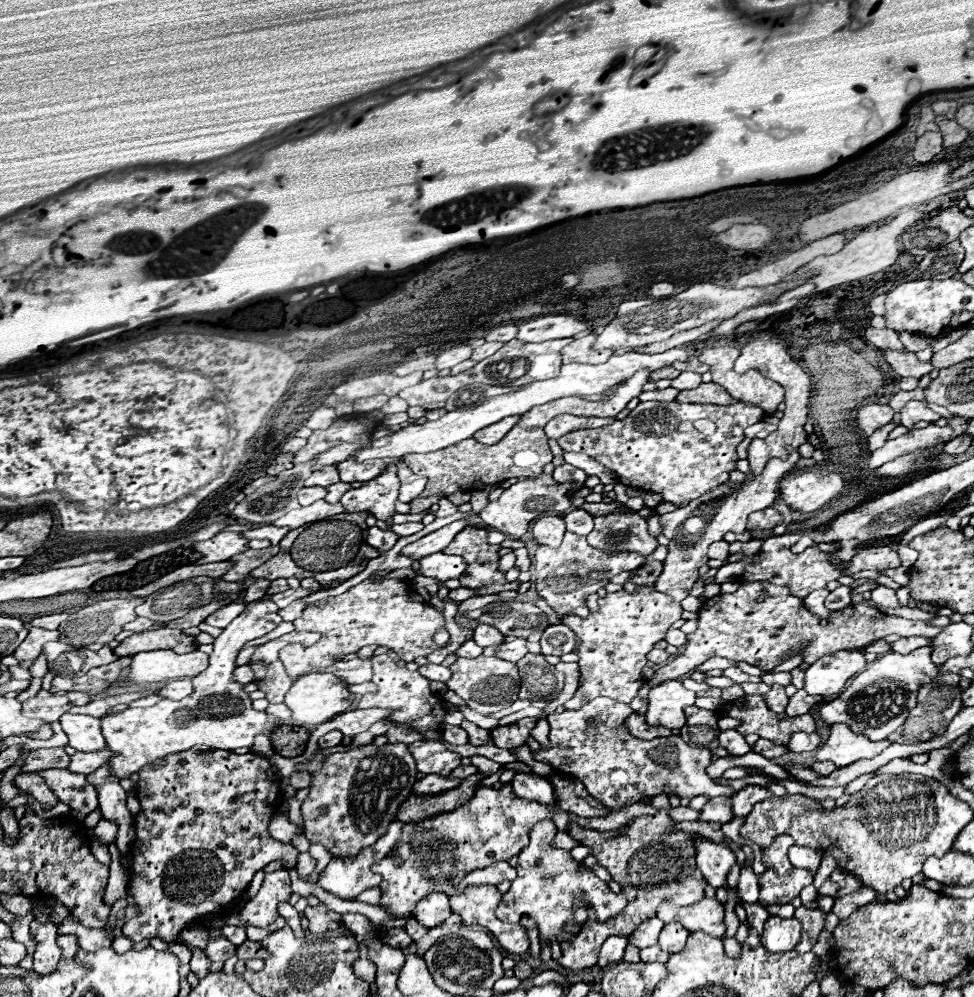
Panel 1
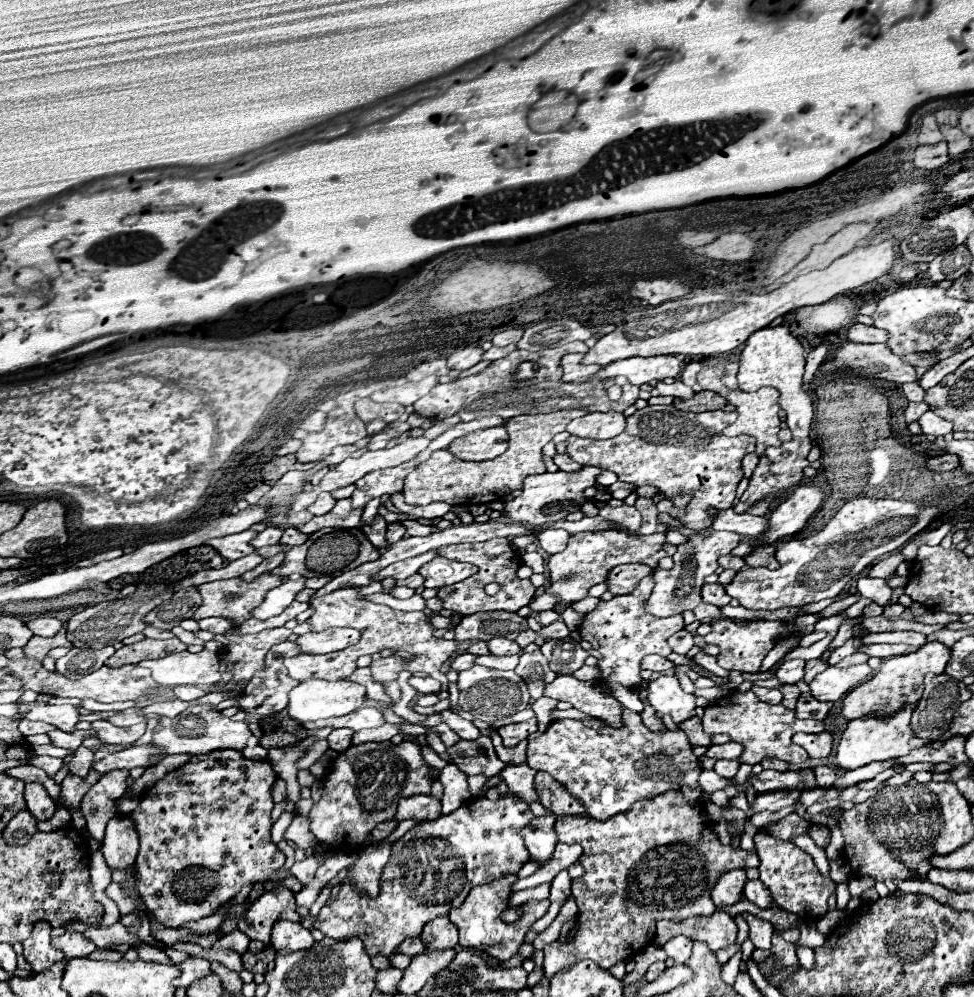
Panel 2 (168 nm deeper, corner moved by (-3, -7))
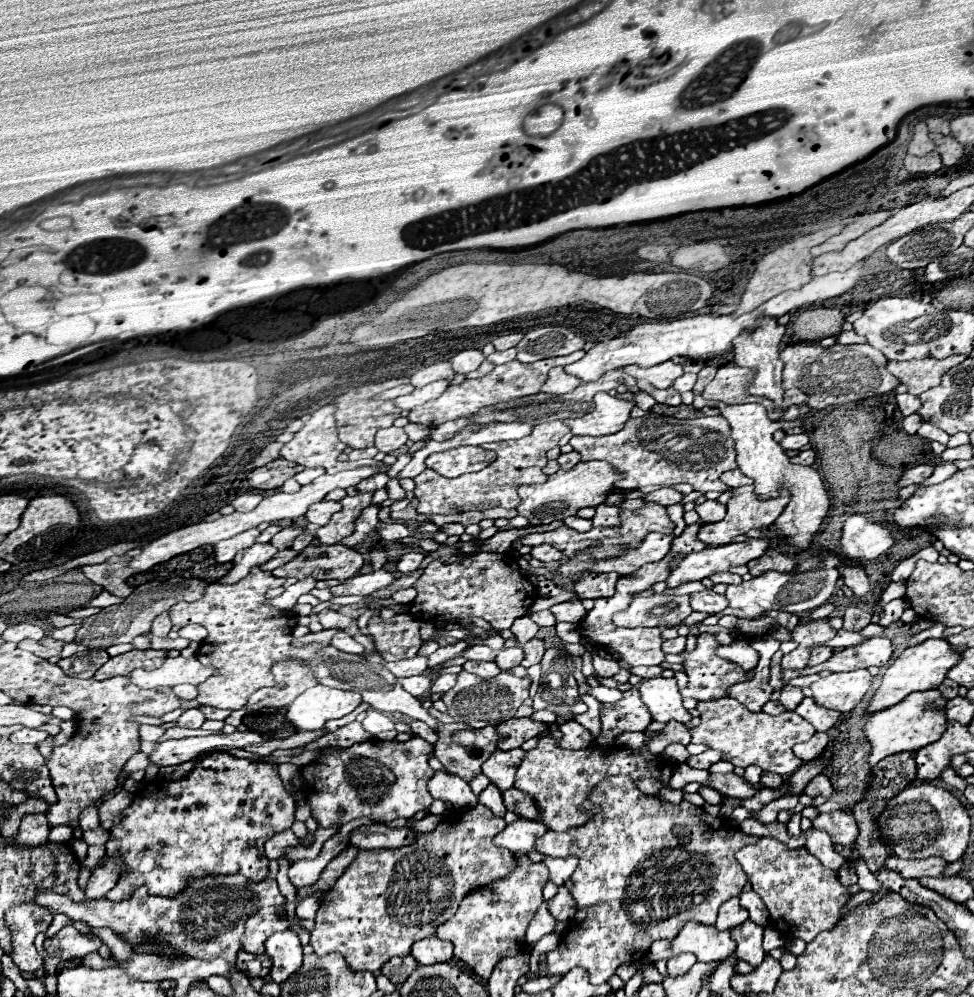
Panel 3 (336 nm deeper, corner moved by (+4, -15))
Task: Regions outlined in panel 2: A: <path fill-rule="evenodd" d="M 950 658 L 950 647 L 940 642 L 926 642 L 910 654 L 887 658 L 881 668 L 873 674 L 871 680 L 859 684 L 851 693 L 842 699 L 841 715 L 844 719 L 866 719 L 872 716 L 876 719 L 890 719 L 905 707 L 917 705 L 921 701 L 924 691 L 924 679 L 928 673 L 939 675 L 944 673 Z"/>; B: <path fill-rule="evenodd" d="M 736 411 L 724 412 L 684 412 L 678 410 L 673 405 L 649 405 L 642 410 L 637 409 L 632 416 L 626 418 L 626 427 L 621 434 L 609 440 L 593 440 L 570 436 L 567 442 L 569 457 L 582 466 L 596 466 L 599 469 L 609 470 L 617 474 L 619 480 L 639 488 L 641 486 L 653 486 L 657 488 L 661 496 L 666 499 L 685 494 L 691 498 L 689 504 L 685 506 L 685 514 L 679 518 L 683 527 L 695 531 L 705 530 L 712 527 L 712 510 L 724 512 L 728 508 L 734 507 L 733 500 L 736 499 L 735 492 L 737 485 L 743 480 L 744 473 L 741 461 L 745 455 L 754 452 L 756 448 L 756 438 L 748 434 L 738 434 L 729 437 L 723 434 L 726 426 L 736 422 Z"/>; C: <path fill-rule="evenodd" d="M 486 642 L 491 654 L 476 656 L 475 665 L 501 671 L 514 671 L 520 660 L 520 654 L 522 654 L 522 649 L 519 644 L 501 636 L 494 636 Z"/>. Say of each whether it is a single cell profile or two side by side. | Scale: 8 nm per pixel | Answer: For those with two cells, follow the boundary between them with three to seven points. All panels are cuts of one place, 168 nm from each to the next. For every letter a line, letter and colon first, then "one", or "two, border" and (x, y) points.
A: one
B: one
C: two, border (491, 654), (517, 653), (519, 655)

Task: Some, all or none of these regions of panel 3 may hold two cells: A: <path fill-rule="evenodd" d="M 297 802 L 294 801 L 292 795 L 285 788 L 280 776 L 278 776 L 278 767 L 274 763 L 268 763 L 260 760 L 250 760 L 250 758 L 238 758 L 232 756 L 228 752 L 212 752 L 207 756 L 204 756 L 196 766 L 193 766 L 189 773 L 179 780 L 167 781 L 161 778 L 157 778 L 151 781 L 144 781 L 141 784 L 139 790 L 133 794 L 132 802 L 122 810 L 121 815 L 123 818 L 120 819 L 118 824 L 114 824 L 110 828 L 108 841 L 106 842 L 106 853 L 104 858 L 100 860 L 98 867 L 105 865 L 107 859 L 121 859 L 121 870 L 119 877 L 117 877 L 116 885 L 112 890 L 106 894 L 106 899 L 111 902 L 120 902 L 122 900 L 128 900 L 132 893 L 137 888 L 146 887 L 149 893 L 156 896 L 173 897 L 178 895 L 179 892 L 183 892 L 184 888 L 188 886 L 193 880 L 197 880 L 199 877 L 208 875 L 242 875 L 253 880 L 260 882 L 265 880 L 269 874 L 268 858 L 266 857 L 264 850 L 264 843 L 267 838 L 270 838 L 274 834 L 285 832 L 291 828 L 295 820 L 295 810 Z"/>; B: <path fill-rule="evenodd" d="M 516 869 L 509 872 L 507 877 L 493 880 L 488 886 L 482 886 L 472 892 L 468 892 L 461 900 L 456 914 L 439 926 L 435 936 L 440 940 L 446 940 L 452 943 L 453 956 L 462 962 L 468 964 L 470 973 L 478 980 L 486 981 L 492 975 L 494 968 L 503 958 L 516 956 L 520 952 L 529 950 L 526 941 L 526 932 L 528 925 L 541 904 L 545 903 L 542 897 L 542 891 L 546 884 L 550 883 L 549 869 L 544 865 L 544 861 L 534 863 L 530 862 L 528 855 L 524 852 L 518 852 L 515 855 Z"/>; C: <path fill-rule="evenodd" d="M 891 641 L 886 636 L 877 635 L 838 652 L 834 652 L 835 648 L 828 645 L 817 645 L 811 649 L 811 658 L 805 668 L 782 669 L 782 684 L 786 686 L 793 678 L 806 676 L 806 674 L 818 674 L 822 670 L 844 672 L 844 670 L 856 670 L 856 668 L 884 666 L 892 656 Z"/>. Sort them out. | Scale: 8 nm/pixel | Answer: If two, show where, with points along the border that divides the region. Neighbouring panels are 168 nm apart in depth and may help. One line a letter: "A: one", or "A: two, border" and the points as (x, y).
A: one
B: one
C: two, border (834, 653), (820, 663), (808, 665)

